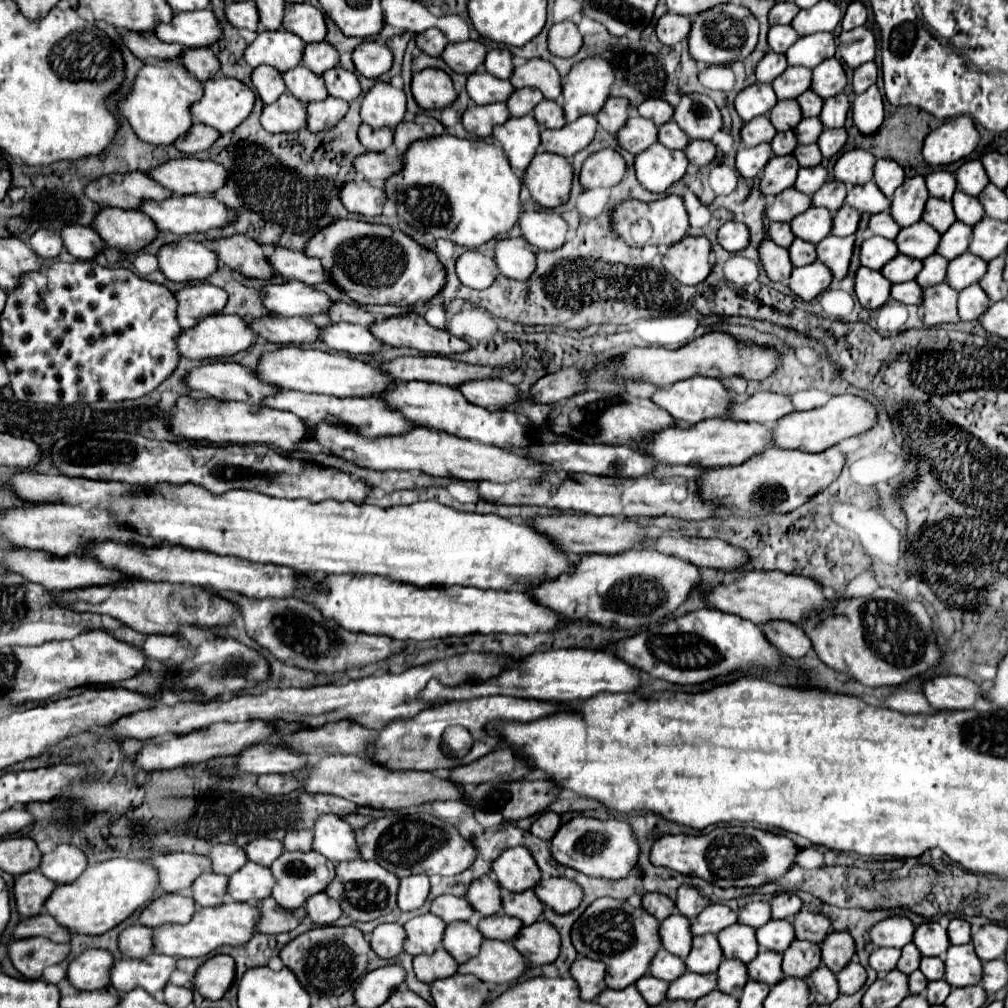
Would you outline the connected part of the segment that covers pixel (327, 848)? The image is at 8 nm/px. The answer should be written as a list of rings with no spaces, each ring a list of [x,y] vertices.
[[[323,814],[313,826],[313,850],[331,862],[359,858],[359,848],[351,826],[335,814]]]

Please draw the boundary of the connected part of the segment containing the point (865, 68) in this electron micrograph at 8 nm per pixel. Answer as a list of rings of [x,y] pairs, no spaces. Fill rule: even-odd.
[[[865,62],[859,68],[853,70],[853,90],[855,94],[865,92],[871,84],[875,84],[877,80],[877,66],[875,62]]]

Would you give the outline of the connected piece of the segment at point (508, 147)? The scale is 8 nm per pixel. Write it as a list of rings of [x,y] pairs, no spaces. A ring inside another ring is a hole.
[[[533,114],[521,116],[521,118],[509,118],[505,124],[497,124],[493,128],[493,138],[501,142],[505,156],[509,158],[509,164],[517,172],[517,176],[523,176],[527,164],[535,156],[539,148],[539,124],[535,124]]]

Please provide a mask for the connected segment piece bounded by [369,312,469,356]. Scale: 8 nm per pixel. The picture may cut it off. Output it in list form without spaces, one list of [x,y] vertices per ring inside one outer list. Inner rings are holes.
[[[415,312],[373,322],[369,326],[369,332],[373,332],[373,336],[377,336],[377,340],[381,340],[383,344],[397,346],[397,348],[401,346],[415,348],[423,354],[449,356],[449,354],[469,350],[467,342],[451,336],[445,330],[437,330],[429,326],[425,318]]]

